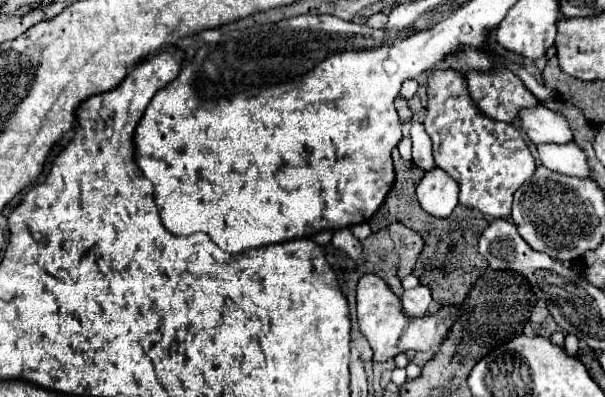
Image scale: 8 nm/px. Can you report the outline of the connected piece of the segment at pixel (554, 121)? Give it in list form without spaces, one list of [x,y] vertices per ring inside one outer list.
[[[544,105],[526,107],[518,111],[518,119],[522,125],[522,131],[530,137],[532,143],[568,143],[572,141],[572,131],[568,127],[568,121],[546,109]]]

